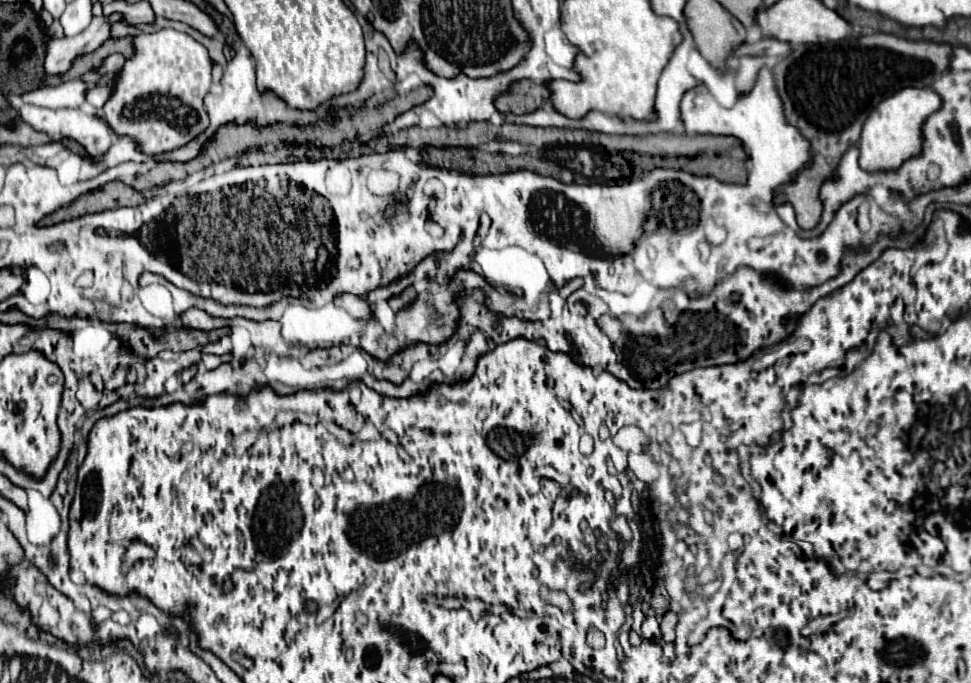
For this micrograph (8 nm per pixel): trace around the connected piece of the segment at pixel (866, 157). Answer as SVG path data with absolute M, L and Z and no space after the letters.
M905 87L893 93L889 99L883 99L863 125L859 147L859 165L865 171L885 171L897 169L905 159L921 151L921 125L923 121L941 107L941 97L933 89Z

